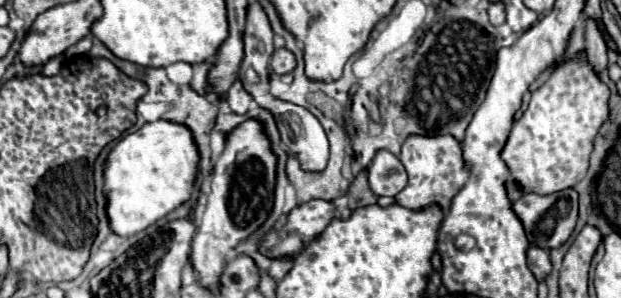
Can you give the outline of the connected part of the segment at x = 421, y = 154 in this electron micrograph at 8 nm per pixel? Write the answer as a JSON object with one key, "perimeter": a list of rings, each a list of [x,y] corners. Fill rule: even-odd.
{"perimeter":[[[411,135],[403,143],[399,159],[407,169],[409,183],[395,197],[395,201],[397,201],[397,205],[413,209],[413,211],[421,211],[431,205],[437,205],[441,211],[447,211],[451,207],[451,199],[465,187],[469,173],[471,173],[465,167],[461,143],[453,135],[435,135],[435,137]]]}

